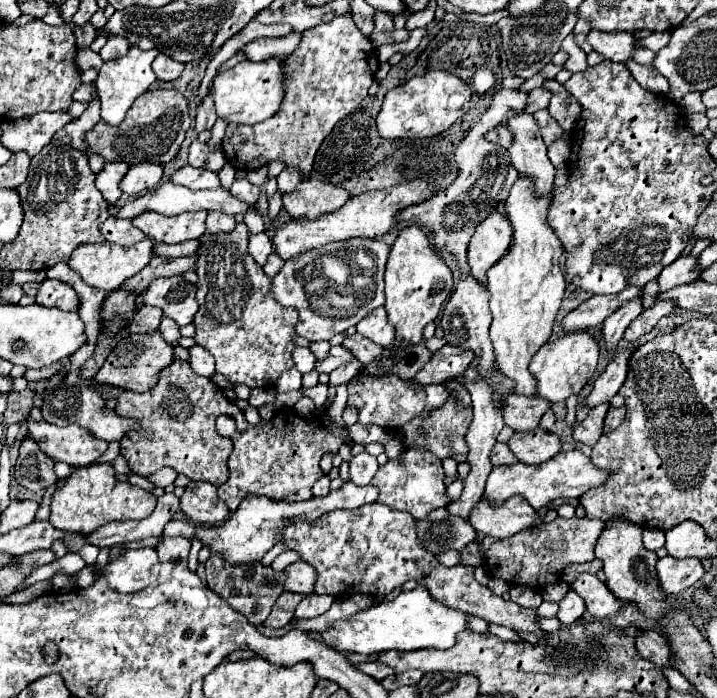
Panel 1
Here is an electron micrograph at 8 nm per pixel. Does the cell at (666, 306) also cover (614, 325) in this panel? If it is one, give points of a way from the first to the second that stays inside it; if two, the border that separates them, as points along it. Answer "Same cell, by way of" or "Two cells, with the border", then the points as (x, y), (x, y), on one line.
Two cells, with the border (624, 339), (625, 330), (644, 310)

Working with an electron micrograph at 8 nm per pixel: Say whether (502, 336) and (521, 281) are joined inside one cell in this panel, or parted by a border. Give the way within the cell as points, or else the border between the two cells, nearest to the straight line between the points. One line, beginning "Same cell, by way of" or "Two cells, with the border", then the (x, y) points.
Same cell, by way of (511, 306)

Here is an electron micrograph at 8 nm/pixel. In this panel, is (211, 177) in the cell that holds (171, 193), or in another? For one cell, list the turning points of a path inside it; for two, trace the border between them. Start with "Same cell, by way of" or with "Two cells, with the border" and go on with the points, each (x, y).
Two cells, with the border (170, 181), (174, 182), (175, 184), (183, 185), (184, 187), (190, 188), (191, 190), (222, 188)

